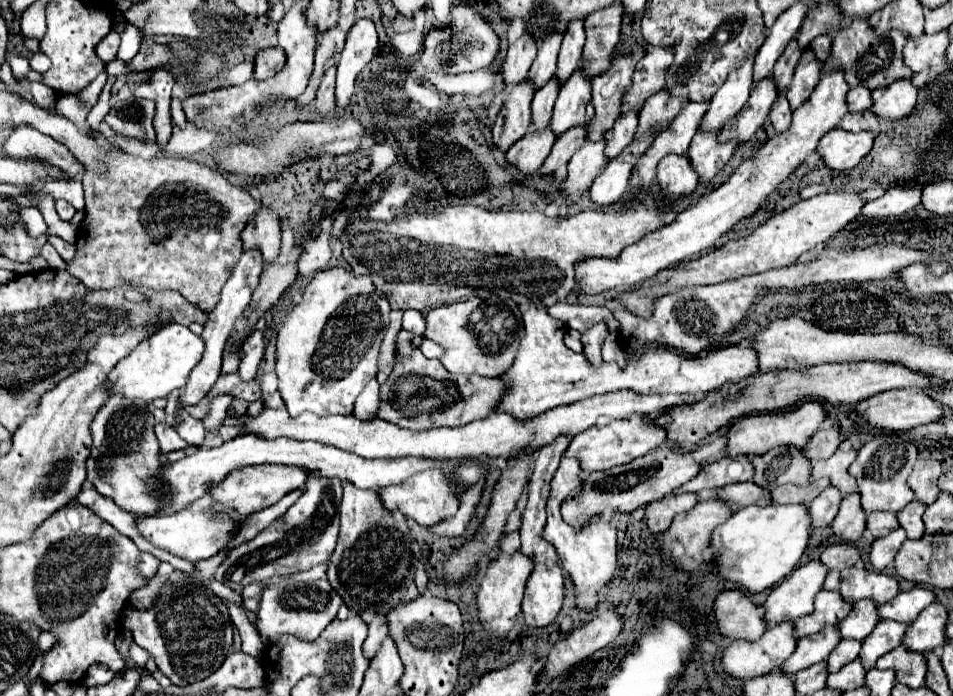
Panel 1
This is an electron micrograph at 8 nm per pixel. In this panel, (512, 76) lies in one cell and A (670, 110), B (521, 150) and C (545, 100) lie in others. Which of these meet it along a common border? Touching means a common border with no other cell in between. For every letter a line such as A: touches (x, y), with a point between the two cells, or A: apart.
A: apart
B: apart
C: apart

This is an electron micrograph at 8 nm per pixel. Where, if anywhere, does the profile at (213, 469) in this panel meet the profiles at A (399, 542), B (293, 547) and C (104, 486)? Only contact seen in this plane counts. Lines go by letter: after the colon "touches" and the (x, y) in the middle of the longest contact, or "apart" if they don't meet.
A: touches (358, 487)
B: touches (326, 478)
C: touches (161, 506)

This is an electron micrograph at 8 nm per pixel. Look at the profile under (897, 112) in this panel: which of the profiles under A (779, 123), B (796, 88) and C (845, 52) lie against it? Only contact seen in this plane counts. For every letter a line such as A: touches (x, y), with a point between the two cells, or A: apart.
A: apart
B: apart
C: touches (891, 83)

